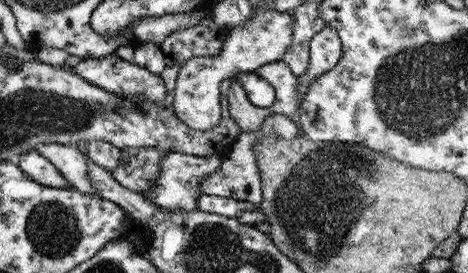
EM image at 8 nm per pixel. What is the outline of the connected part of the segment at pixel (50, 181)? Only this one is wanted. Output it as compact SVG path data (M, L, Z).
M29 150L19 157L19 168L32 180L47 185L49 188L73 189L70 181L57 169L57 166L38 152Z

